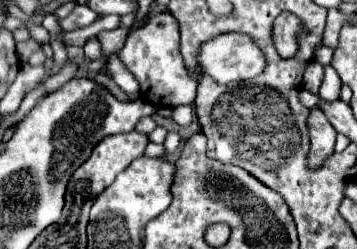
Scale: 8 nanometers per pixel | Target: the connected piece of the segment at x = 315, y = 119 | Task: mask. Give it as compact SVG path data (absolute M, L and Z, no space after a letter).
M314 108L308 118L308 128L310 128L310 140L312 148L308 154L309 168L320 168L326 162L324 158L334 152L334 140L336 140L336 130L334 126L326 120L326 114L320 108Z

